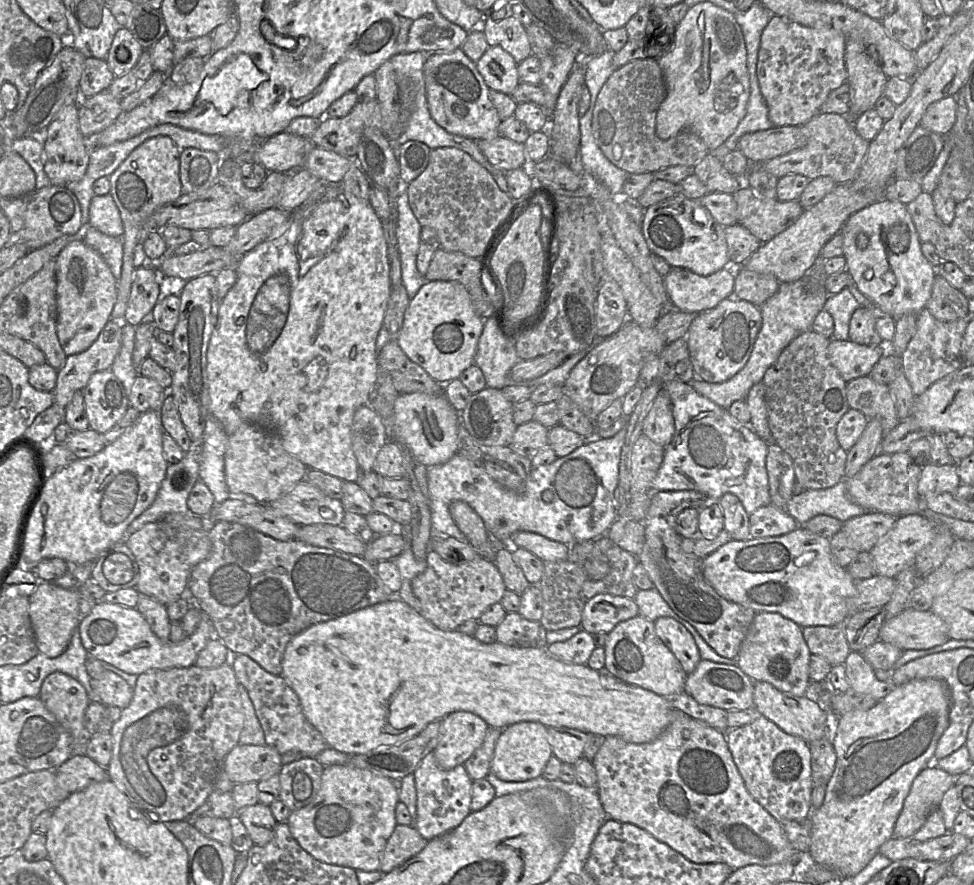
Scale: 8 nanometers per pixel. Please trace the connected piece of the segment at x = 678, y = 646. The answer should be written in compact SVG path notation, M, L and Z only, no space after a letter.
M671 617L657 618L654 628L657 636L678 659L685 673L693 672L701 657L691 633Z

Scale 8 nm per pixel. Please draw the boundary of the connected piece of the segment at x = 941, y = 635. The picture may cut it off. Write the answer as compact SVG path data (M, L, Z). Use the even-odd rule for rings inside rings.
M904 609L895 617L886 619L879 631L879 641L889 643L902 651L933 648L949 639L946 623L931 610Z

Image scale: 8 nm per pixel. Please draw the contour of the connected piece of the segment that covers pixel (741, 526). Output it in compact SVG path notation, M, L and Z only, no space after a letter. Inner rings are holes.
M731 493L724 494L719 500L724 515L724 530L732 540L748 540L750 535L749 515L737 496Z

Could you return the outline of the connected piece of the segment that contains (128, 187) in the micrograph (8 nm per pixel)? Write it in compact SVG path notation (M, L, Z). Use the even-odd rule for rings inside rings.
M167 136L150 138L134 149L121 165L110 175L110 192L121 216L124 227L123 264L121 276L117 281L116 301L111 319L123 319L130 296L135 267L134 249L143 243L143 222L158 208L178 199L182 194L179 177L180 149Z

